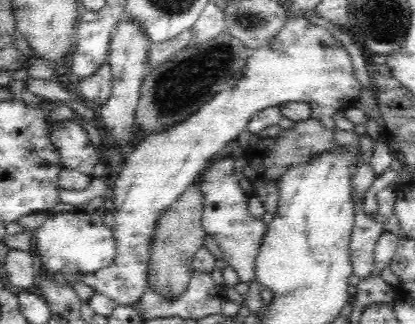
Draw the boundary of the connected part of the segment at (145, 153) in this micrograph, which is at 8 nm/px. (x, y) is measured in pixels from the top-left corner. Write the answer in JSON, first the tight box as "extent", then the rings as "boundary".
{"extent":[82,16,363,307],"boundary":[[[304,16],[288,18],[278,35],[274,35],[266,45],[251,50],[244,71],[238,81],[230,88],[212,95],[204,105],[198,107],[196,113],[166,127],[164,131],[150,133],[135,146],[133,154],[123,163],[119,175],[110,182],[112,193],[112,236],[114,236],[114,257],[106,267],[97,273],[82,277],[82,283],[94,288],[94,292],[108,297],[116,306],[134,307],[150,289],[151,247],[160,218],[170,206],[200,178],[204,167],[216,153],[234,143],[240,133],[247,130],[248,122],[262,109],[282,105],[288,102],[303,101],[312,108],[312,118],[334,132],[334,139],[339,145],[358,145],[358,135],[353,130],[336,128],[332,115],[338,111],[346,111],[358,103],[363,85],[356,79],[350,54],[340,41],[336,40],[322,26],[312,24]]]}

